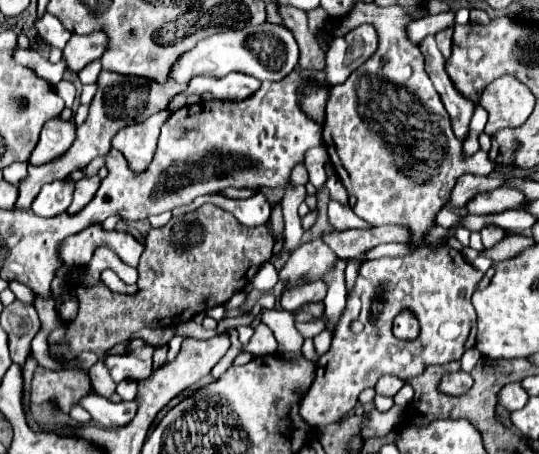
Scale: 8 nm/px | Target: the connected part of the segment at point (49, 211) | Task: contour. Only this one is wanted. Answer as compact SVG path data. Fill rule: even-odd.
M72 179L52 181L50 185L42 187L42 191L32 203L32 211L40 217L54 217L58 213L64 213L72 201L72 191L74 191Z

